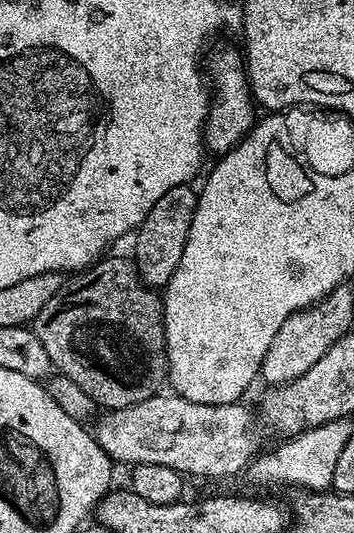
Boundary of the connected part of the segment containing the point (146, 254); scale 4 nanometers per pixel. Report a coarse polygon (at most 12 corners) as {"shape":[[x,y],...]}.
{"shape":[[172,187],[136,230],[132,260],[165,287],[184,255],[198,193]]}

